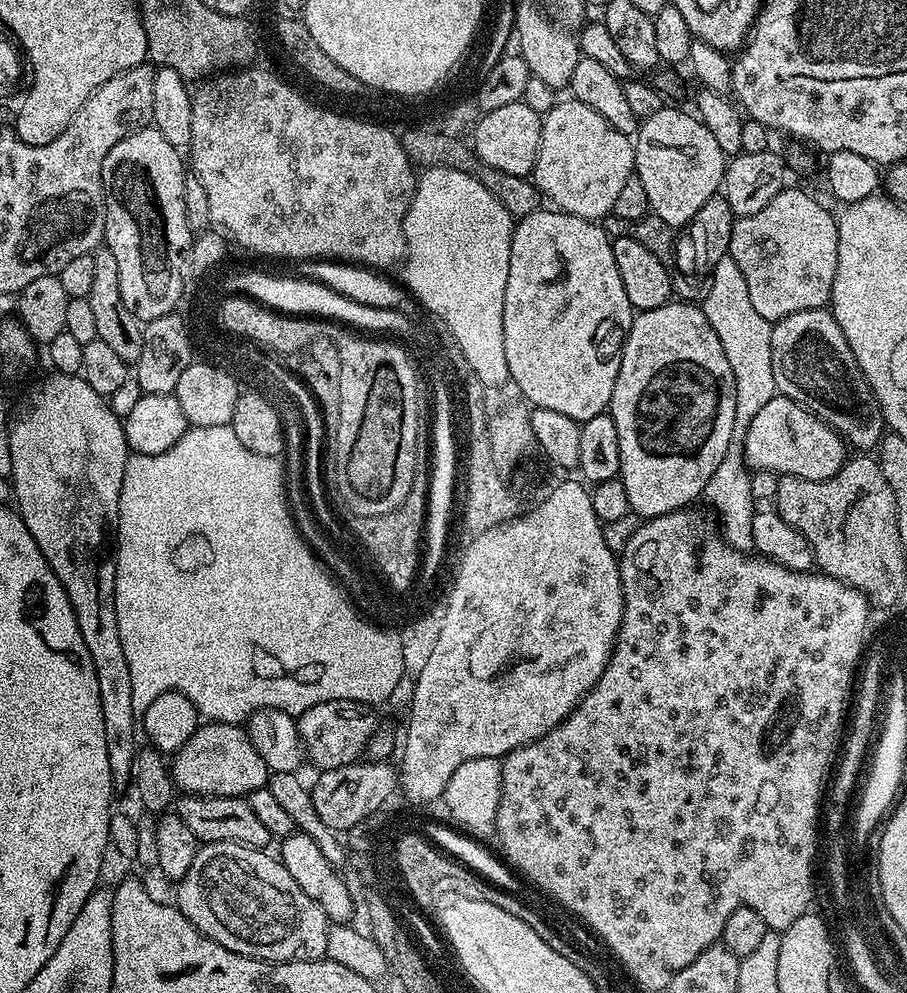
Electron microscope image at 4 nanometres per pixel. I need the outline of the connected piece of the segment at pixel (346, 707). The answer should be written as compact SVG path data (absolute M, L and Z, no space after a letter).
M331 700L330 702L318 702L310 706L300 716L296 717L296 729L300 735L300 742L304 745L304 754L309 761L317 764L317 769L342 768L346 764L355 764L365 755L368 743L372 735L376 733L378 721L371 707L359 704L353 700Z

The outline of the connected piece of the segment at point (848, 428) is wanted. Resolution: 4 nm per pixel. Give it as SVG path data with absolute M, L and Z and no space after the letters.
M827 307L798 310L798 314L775 321L770 334L770 358L779 395L813 412L856 450L872 450L879 445L886 432L884 418L846 342L846 334L842 334L842 326Z

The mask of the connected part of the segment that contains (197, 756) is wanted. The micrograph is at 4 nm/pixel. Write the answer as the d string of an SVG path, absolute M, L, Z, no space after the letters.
M204 722L199 725L191 738L174 753L170 760L172 783L181 793L193 796L238 796L248 797L254 790L265 787L270 769L262 762L262 754L254 750L247 731L238 724Z

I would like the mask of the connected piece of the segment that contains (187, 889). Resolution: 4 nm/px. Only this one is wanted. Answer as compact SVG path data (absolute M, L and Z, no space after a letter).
M234 842L201 843L190 870L175 885L175 907L203 936L243 956L269 962L322 960L328 951L328 915L267 851Z

